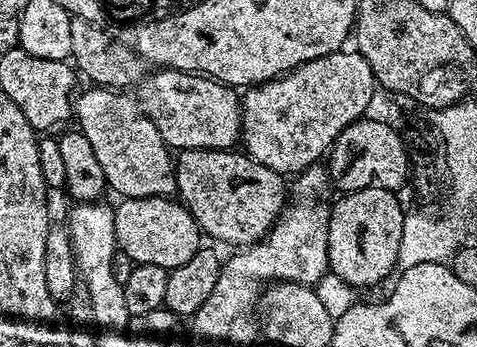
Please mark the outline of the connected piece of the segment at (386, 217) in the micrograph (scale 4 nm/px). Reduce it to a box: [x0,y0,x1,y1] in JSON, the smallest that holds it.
[327,189,406,289]

